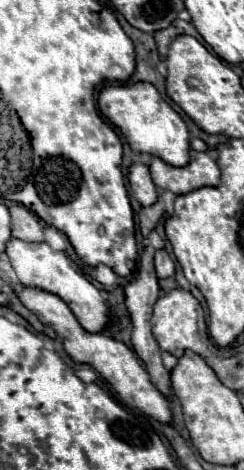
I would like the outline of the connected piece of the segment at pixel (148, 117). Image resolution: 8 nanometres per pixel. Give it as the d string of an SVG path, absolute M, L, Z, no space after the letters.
M138 82L132 86L106 86L100 92L98 109L107 121L120 130L120 134L130 144L136 154L158 156L170 166L186 166L190 160L190 134L186 122L174 112L158 94L158 90L148 82Z

